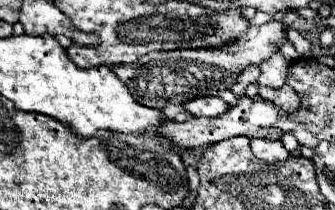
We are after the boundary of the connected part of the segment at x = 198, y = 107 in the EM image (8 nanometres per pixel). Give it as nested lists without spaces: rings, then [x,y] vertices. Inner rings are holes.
[[[202,96],[202,98],[194,98],[194,100],[186,102],[184,108],[188,112],[192,112],[194,116],[214,118],[214,116],[224,114],[226,110],[230,110],[230,104],[226,104],[222,98],[216,98],[216,96]]]

